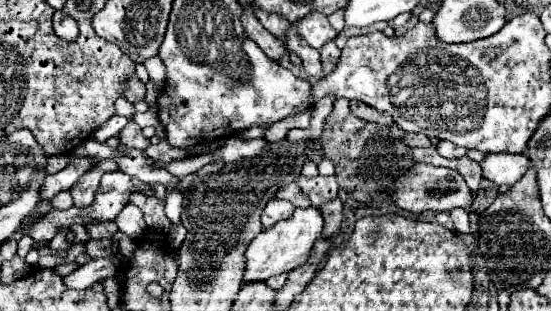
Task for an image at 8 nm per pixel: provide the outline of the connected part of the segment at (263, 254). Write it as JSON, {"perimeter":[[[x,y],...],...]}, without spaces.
{"perimeter":[[[310,205],[306,209],[296,207],[288,219],[278,221],[272,229],[266,229],[256,239],[252,239],[252,243],[246,249],[244,281],[268,279],[270,275],[286,273],[286,271],[292,271],[298,265],[302,265],[302,261],[306,261],[306,257],[310,255],[314,241],[322,235],[322,227],[324,227],[324,219],[322,219],[322,213],[318,207],[314,207],[314,205]]]}

